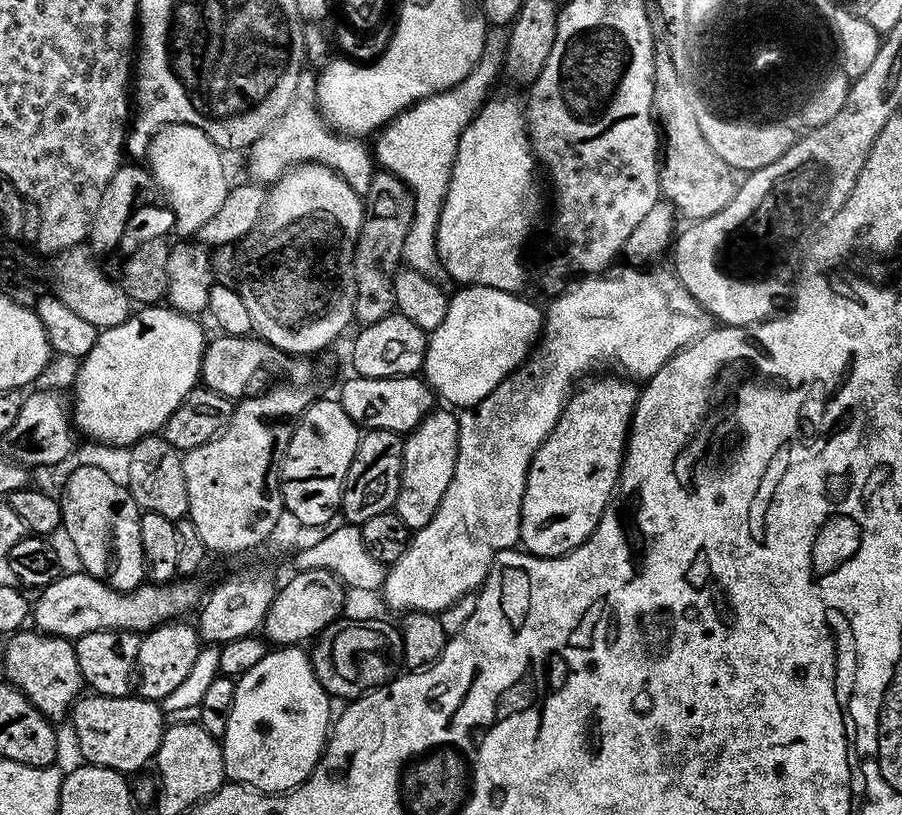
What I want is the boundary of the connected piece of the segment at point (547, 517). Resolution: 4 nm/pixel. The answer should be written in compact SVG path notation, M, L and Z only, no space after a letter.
M616 376L589 379L584 382L589 384L581 383L577 387L564 403L554 430L544 439L528 464L528 477L520 507L519 543L531 555L566 556L573 552L596 529L600 516L610 506L611 500L608 499L611 496L613 499L618 488L624 445L628 443L628 426L632 423L632 411L638 395L637 385L631 379Z

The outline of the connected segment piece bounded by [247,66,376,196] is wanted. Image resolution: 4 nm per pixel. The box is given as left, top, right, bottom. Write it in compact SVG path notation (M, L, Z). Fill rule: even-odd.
M305 66L299 72L290 106L248 149L249 177L255 183L270 186L283 177L289 168L320 163L339 173L356 193L363 196L369 192L376 171L373 153L359 137L345 137L328 128L317 106L317 75L317 71L310 66Z

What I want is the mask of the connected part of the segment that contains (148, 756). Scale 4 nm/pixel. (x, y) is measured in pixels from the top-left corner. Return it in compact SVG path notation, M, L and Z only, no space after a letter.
M84 694L70 709L72 732L83 759L90 764L106 766L115 772L131 774L139 768L149 767L164 737L166 719L159 703L141 700L139 695L97 696Z

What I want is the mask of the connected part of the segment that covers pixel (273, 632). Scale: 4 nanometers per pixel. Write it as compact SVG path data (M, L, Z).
M321 568L297 571L284 585L275 589L272 604L262 625L262 636L272 646L300 646L311 636L341 619L344 606L345 585L334 574Z

